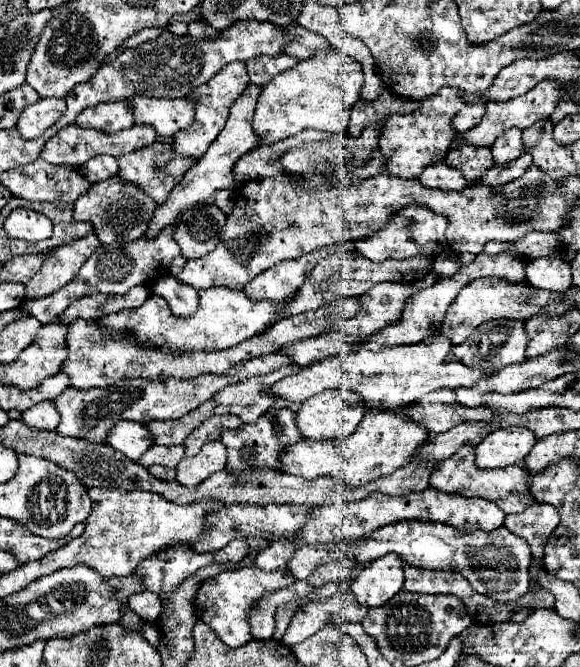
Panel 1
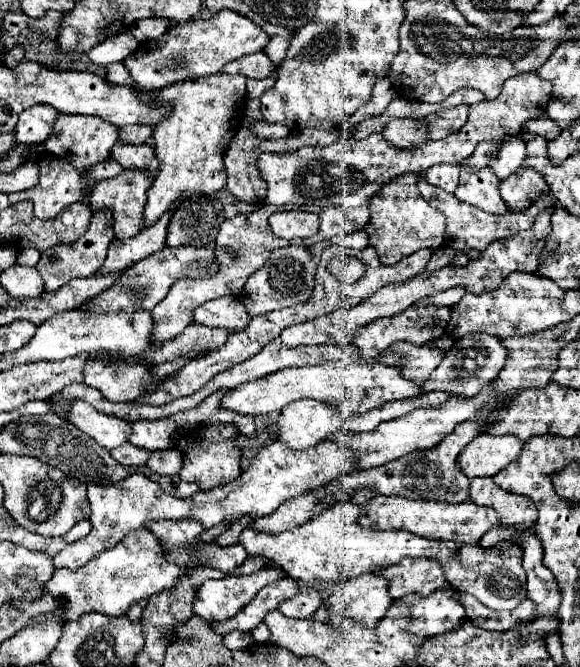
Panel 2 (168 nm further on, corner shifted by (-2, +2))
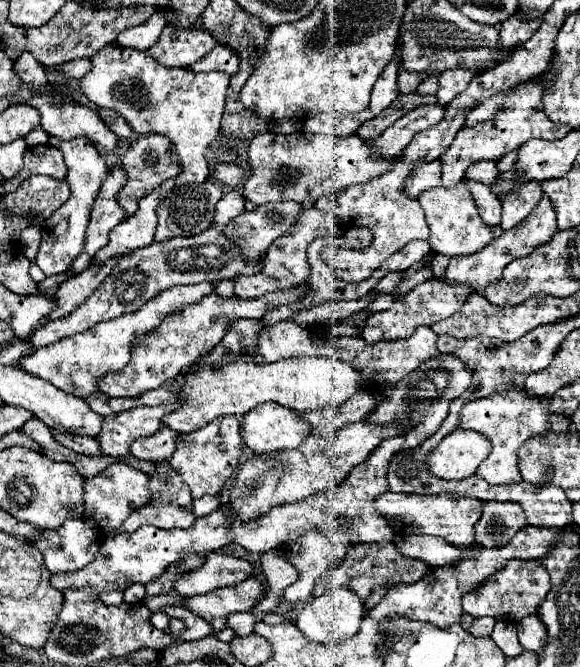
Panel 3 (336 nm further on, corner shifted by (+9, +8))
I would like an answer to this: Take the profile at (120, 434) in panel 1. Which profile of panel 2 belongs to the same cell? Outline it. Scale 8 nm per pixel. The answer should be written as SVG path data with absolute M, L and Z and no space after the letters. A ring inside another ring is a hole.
M77 401L71 409L67 409L67 421L71 421L79 431L91 435L105 449L117 449L125 445L131 437L131 423L99 413L85 401Z

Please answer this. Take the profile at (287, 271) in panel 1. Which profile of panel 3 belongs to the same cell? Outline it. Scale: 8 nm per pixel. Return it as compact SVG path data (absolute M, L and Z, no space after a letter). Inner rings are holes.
M316 207L306 209L298 217L298 221L292 225L290 233L276 239L276 243L272 243L272 247L268 249L268 259L260 273L251 276L239 275L234 279L235 296L240 299L257 299L272 291L278 291L278 289L302 285L310 277L310 267L306 261L308 245L318 237L334 237L334 235L340 235L340 221L336 215L330 215Z

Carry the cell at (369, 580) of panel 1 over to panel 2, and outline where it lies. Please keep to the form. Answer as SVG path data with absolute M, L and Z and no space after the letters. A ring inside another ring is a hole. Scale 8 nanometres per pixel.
M365 573L333 589L329 597L329 607L333 611L329 623L341 627L343 619L355 619L371 627L387 613L391 601L389 581L383 575Z

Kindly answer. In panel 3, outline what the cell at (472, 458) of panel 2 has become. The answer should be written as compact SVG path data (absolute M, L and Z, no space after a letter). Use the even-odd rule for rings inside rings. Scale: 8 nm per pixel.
M452 431L426 455L426 463L434 477L458 481L476 473L490 447L488 439L476 431Z

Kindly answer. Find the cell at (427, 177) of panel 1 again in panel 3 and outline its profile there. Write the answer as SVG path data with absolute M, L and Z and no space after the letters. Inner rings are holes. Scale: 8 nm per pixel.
M432 161L432 163L422 163L414 167L412 173L406 177L402 191L410 199L418 199L422 191L434 189L438 185L440 185L440 161Z

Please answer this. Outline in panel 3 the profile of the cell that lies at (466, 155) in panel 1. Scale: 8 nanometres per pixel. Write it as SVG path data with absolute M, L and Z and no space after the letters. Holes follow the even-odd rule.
M464 179L464 183L470 187L472 197L476 201L476 207L480 211L482 221L488 227L498 227L500 225L500 215L502 215L502 203L492 195L492 191L488 191L486 185L482 183L468 183L468 179Z

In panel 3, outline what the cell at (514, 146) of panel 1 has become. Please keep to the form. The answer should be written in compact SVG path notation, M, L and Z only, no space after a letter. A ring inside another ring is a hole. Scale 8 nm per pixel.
M478 161L466 169L466 179L478 181L484 185L492 185L492 179L496 179L496 171L498 167L494 161Z

